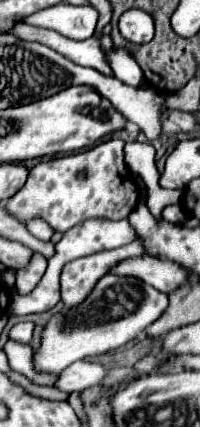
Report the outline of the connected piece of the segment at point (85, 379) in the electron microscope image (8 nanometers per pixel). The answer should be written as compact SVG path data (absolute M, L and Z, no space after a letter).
M78 361L70 367L66 367L58 379L56 379L56 389L72 393L72 391L84 391L96 383L102 381L106 375L106 367L100 363L88 363L88 361Z

